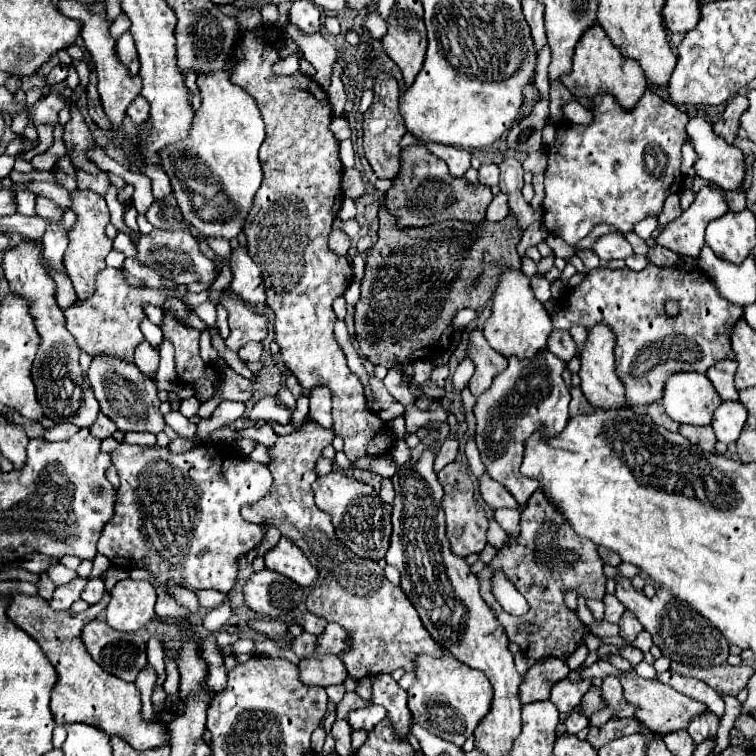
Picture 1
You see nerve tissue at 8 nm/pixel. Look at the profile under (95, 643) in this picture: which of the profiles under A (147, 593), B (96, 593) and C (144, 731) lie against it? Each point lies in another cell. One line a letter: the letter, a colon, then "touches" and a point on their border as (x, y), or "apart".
A: touches (118, 629)
B: apart
C: touches (93, 658)

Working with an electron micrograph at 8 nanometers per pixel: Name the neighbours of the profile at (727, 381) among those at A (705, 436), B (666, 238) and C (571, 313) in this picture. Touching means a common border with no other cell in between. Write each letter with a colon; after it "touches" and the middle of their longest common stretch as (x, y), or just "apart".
A: apart
B: apart
C: touches (715, 364)

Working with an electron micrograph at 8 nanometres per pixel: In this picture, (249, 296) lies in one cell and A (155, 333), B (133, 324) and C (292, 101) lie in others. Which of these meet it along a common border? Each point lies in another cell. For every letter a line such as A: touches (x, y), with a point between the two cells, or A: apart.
A: apart
B: apart
C: touches (260, 272)

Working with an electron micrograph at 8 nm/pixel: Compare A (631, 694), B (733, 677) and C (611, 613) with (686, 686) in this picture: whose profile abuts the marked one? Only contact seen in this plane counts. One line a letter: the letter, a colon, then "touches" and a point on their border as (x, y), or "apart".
A: touches (682, 693)
B: touches (697, 679)
C: apart

